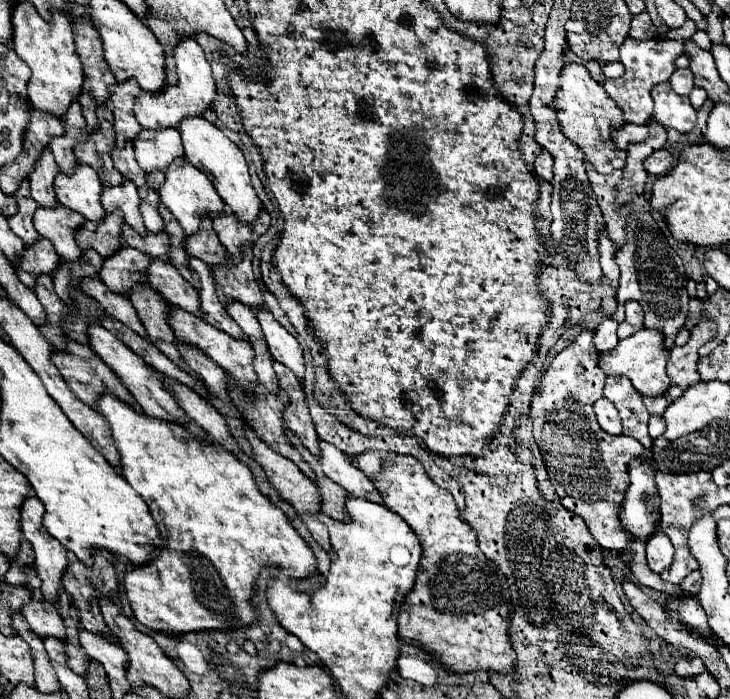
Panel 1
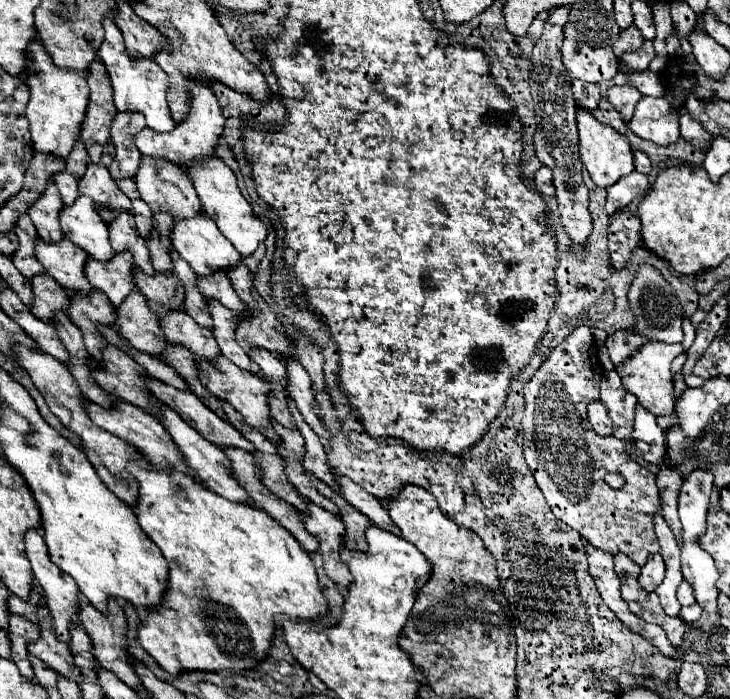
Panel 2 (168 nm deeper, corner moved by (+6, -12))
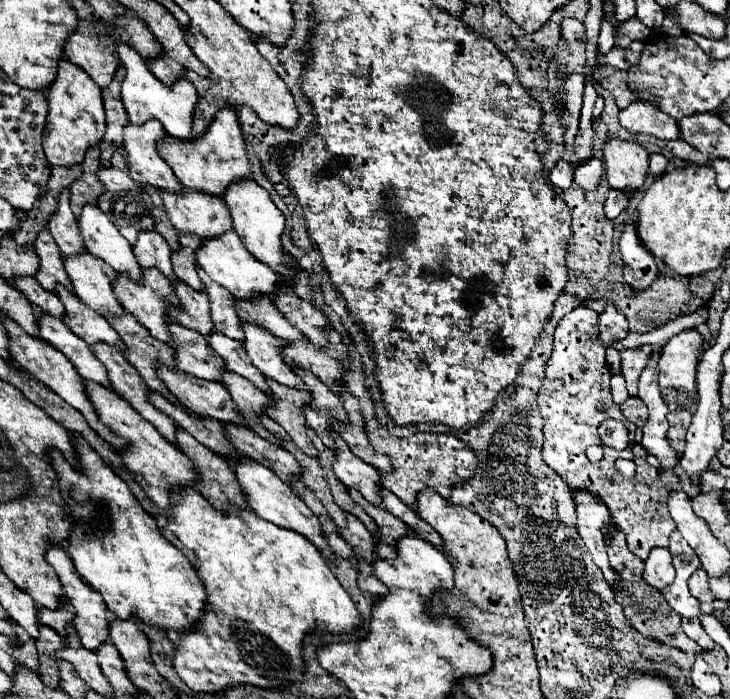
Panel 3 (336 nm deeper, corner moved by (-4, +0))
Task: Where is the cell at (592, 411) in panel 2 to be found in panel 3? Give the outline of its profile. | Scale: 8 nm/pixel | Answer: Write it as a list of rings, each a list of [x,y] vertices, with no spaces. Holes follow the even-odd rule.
[[[614,374],[614,376],[612,376],[610,392],[612,392],[612,396],[614,396],[614,402],[616,402],[616,404],[622,404],[622,402],[628,398],[628,390],[626,390],[624,376],[622,376],[622,374]]]

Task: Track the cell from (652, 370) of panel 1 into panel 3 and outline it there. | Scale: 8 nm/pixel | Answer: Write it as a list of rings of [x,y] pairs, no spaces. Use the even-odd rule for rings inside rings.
[[[684,330],[668,340],[668,344],[662,350],[662,356],[658,360],[660,366],[660,390],[662,398],[668,402],[668,410],[690,410],[690,406],[696,400],[696,364],[700,358],[700,346],[704,344],[704,338],[698,330]]]

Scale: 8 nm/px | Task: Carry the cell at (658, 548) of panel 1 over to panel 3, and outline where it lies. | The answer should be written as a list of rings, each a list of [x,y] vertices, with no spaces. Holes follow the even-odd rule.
[[[654,548],[644,564],[644,580],[652,588],[662,590],[674,582],[674,566],[668,548]]]

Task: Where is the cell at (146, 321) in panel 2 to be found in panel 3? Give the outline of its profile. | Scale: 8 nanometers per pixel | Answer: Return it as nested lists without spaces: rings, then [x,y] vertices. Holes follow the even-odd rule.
[[[174,322],[170,324],[170,334],[172,334],[174,346],[178,346],[174,354],[178,360],[178,368],[182,372],[194,374],[196,378],[202,378],[202,380],[222,382],[222,374],[228,368],[226,364],[222,364],[222,360],[218,360],[218,356],[214,356],[214,352],[210,352],[204,336],[198,336],[198,332],[188,330]]]

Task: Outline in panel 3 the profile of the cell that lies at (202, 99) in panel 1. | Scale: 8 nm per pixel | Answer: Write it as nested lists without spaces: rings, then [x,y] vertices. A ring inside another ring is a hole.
[[[230,108],[218,112],[218,116],[212,120],[204,136],[196,138],[194,142],[182,142],[168,136],[168,140],[162,140],[158,144],[158,152],[174,170],[180,184],[188,190],[204,192],[210,196],[222,196],[232,182],[250,178],[250,160],[246,142],[238,124],[238,116]]]

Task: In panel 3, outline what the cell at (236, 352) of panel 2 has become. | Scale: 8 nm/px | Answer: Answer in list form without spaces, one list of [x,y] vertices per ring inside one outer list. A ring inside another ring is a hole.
[[[242,324],[244,326],[244,348],[252,360],[252,364],[268,378],[288,386],[288,388],[300,388],[308,390],[306,384],[294,374],[294,370],[282,360],[280,352],[286,346],[284,340],[278,340],[276,336],[270,336],[270,332],[254,326],[254,324]]]

